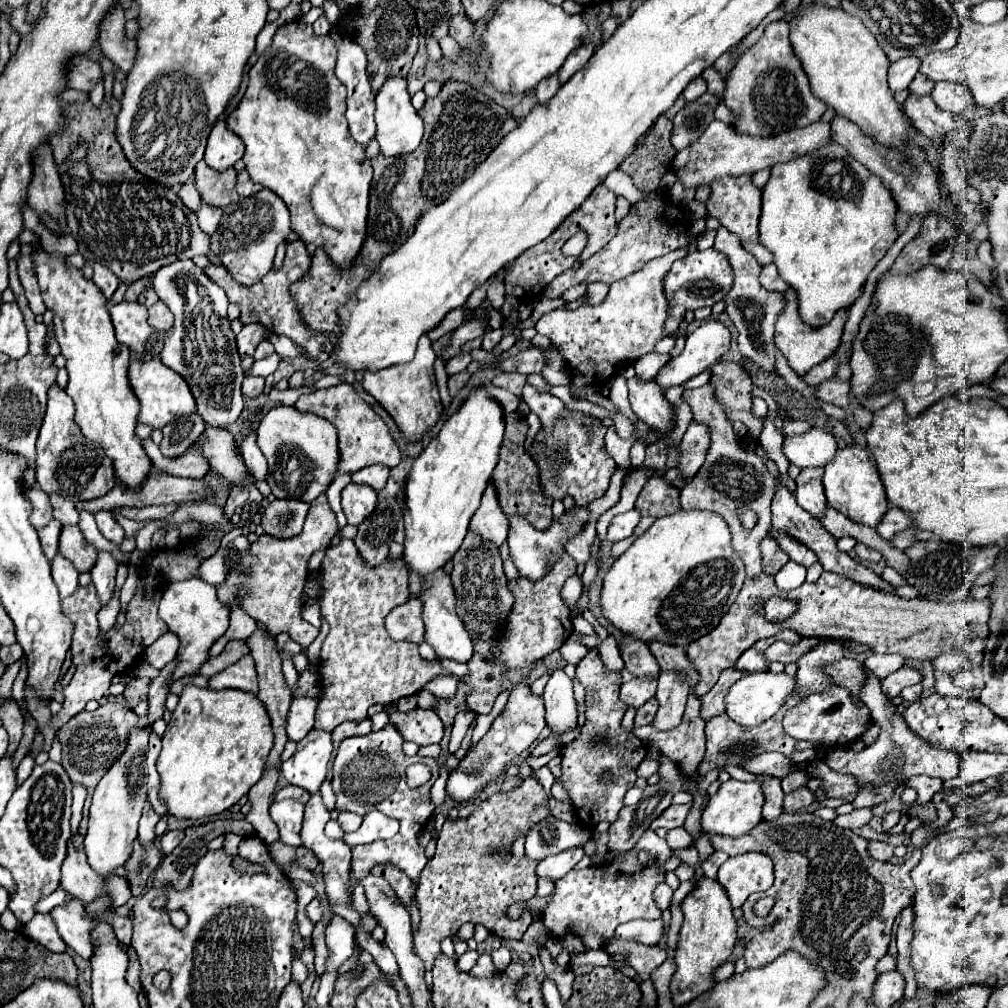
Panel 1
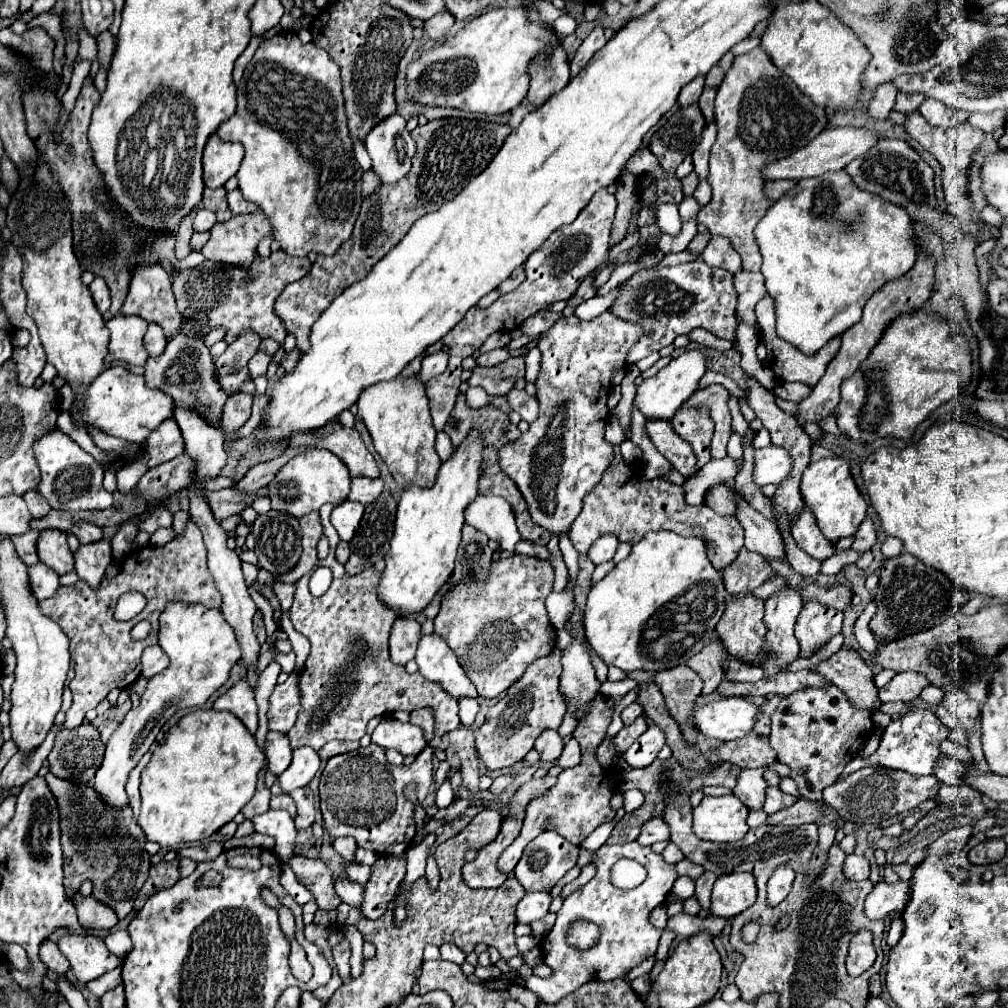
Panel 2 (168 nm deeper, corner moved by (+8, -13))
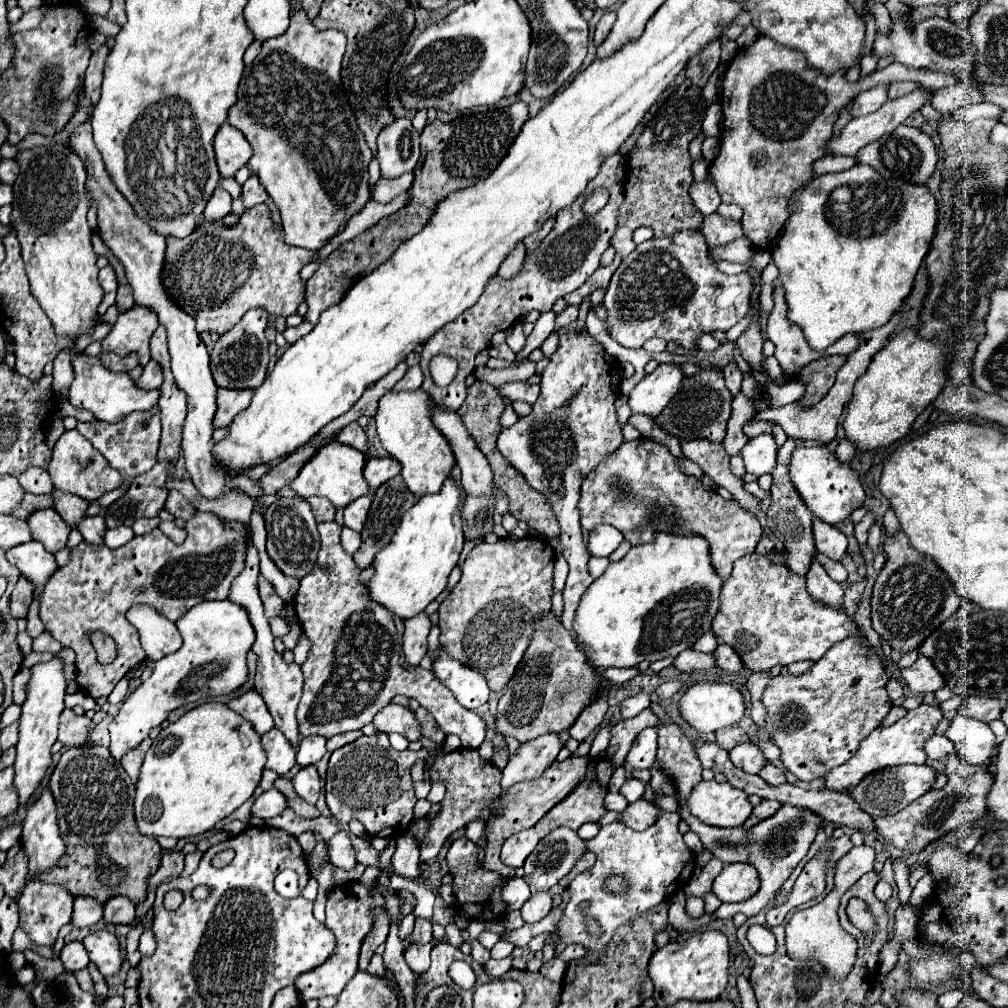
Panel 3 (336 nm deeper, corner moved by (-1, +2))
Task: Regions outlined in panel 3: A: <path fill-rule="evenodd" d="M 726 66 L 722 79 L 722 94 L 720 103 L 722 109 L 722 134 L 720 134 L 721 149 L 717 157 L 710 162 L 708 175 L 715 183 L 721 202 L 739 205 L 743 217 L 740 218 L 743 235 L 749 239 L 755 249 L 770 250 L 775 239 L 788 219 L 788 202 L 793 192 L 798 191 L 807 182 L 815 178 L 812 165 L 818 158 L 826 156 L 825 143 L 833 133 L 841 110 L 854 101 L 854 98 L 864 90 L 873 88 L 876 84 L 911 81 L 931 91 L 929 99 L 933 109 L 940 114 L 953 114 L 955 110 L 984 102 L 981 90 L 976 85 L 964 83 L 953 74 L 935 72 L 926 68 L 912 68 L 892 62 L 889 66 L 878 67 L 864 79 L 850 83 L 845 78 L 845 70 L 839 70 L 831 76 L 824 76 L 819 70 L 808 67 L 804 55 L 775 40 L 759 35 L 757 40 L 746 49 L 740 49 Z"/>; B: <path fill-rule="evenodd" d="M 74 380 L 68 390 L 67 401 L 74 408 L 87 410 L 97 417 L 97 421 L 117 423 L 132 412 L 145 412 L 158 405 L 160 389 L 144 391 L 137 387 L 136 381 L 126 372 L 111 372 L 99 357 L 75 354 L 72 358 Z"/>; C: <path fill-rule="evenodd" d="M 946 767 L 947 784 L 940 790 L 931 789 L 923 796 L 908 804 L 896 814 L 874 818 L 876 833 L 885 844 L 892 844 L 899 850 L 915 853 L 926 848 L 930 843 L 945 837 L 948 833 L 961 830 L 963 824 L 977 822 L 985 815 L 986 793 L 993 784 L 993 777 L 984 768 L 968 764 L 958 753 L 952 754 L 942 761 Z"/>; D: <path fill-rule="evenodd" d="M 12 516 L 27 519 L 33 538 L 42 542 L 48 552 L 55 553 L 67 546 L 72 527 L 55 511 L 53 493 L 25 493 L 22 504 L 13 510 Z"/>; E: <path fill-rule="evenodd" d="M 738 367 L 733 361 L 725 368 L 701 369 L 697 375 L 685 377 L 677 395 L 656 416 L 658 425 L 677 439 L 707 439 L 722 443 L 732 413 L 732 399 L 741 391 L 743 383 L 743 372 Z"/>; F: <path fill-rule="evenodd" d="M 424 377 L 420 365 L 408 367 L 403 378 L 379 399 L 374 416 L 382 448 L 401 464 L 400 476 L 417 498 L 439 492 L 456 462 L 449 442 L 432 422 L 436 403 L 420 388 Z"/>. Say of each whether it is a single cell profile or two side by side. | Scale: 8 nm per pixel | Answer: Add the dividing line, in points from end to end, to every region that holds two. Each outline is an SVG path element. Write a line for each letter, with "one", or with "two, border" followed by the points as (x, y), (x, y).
A: two, border (960, 79), (945, 87), (931, 92)
B: one
C: one
D: two, border (53, 508), (38, 508), (28, 519)
E: two, border (721, 369), (722, 379), (732, 398)
F: two, border (419, 388), (406, 389), (404, 391), (402, 389), (399, 391), (391, 389)

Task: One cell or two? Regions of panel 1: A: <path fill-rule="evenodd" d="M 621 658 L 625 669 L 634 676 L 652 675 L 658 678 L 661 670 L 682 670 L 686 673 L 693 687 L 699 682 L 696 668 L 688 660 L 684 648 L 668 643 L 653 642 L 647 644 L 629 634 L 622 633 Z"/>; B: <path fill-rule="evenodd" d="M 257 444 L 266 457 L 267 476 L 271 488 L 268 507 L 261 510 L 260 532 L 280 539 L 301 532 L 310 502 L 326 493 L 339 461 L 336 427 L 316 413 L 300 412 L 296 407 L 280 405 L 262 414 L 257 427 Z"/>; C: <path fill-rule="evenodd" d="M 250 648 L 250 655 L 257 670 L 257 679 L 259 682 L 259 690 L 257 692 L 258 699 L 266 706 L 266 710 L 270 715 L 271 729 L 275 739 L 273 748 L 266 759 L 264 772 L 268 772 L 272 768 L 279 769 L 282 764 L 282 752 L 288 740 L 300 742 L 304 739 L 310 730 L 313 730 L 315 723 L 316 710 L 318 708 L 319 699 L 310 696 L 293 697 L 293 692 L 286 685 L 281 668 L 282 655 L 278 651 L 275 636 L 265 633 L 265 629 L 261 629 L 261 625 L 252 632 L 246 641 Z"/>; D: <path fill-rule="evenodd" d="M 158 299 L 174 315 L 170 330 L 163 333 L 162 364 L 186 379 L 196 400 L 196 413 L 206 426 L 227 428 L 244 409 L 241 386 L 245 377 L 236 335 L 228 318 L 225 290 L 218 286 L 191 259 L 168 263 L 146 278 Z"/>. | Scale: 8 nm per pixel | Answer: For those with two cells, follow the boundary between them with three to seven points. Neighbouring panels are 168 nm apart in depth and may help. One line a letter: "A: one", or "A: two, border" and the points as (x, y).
A: two, border (649, 644), (649, 650), (661, 669)
B: two, border (272, 498), (302, 499), (309, 503)
C: two, border (293, 697), (287, 711), (285, 725), (285, 732), (289, 739)
D: one

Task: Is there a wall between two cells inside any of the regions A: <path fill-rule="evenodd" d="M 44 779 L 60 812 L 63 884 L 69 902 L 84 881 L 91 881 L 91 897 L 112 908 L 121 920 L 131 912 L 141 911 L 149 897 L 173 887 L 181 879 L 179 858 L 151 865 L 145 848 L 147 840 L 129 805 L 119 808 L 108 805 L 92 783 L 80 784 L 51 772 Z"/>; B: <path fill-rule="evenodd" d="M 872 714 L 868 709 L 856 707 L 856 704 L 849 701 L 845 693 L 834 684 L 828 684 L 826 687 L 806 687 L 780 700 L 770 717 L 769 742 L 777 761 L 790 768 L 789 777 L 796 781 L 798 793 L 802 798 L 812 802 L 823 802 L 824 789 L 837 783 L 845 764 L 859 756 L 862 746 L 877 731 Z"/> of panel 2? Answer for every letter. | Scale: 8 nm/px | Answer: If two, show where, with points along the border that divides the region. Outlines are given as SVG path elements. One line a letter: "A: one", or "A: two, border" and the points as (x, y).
A: two, border (151, 865), (133, 901), (133, 911)
B: one

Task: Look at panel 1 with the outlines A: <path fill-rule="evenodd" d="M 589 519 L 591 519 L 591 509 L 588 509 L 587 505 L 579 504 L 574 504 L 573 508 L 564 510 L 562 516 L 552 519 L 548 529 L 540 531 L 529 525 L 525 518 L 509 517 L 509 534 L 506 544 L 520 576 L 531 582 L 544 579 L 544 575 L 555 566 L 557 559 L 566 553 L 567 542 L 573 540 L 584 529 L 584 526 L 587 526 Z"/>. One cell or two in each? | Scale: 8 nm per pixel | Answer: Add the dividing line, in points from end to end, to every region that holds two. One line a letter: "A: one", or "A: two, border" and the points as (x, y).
A: one

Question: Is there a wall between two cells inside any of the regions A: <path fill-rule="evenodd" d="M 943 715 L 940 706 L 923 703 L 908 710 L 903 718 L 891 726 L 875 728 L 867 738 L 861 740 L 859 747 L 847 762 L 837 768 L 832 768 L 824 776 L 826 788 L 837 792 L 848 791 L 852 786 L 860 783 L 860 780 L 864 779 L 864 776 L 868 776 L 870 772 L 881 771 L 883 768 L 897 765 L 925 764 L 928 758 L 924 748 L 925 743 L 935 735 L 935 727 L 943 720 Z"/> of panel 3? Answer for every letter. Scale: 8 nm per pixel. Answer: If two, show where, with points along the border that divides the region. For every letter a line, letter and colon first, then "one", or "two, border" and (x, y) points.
A: one

